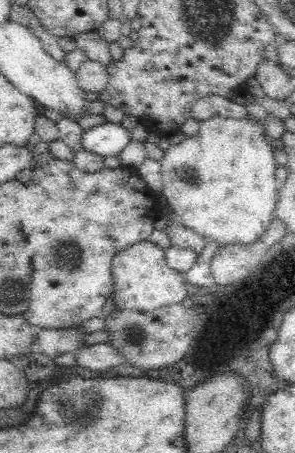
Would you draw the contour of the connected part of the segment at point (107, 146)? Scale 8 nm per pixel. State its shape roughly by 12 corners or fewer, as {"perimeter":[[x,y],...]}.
{"perimeter":[[122,122],[83,130],[80,147],[114,157],[130,143]]}

